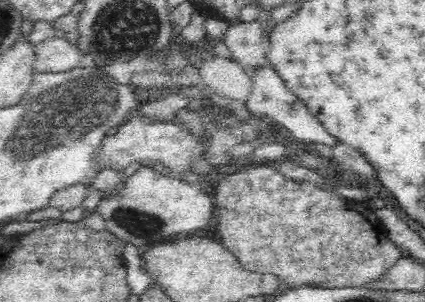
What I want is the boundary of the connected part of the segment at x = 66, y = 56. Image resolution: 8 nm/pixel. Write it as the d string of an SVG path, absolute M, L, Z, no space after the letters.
M61 34L35 45L33 73L60 72L74 69L80 65L86 53L80 51L76 43L71 44Z

